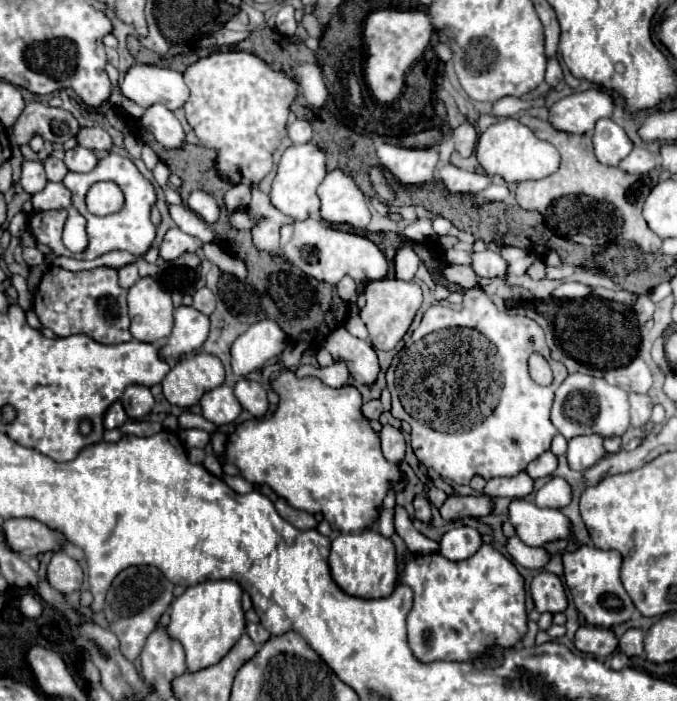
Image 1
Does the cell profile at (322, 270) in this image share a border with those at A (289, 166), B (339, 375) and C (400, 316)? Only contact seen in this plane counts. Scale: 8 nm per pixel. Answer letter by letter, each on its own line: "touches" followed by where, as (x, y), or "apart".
A: touches (307, 218)
B: apart
C: touches (374, 280)

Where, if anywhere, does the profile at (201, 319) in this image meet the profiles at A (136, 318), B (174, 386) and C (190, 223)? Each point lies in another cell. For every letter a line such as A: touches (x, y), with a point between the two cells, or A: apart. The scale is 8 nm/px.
A: touches (172, 326)
B: touches (185, 355)
C: apart

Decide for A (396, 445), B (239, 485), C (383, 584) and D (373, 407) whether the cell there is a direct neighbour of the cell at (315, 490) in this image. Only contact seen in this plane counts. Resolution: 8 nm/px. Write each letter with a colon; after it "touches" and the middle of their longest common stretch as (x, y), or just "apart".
A: touches (382, 452)
B: touches (247, 481)
C: touches (353, 532)
D: touches (364, 414)

